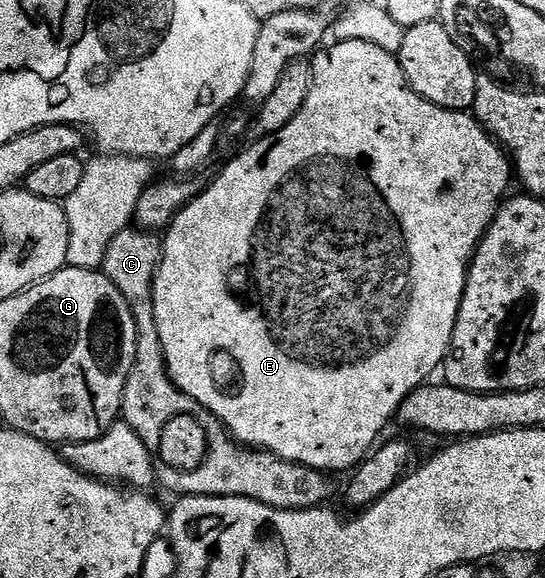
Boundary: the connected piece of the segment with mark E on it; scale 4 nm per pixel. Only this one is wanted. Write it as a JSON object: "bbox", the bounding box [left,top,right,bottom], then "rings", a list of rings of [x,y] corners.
{"bbox":[154,41,514,473],"rings":[[[370,41],[333,44],[311,56],[312,84],[298,117],[277,135],[248,143],[245,151],[230,160],[224,172],[191,199],[163,232],[164,252],[154,281],[154,321],[158,325],[158,341],[162,341],[164,366],[172,383],[221,419],[237,443],[249,449],[268,451],[279,459],[315,471],[348,473],[368,458],[388,422],[397,418],[406,397],[425,386],[431,380],[428,378],[441,370],[468,284],[468,267],[476,254],[476,246],[496,217],[497,207],[509,194],[508,186],[514,183],[514,168],[500,144],[471,114],[443,111],[411,91],[397,56],[378,49],[378,45],[370,45]]]}

